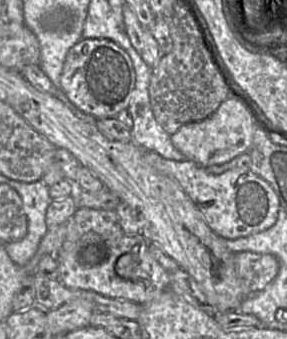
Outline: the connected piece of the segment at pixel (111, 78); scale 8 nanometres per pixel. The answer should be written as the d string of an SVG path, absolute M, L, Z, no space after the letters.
M84 38L68 52L61 75L61 90L80 111L96 119L115 118L129 106L135 72L127 52L108 39Z

